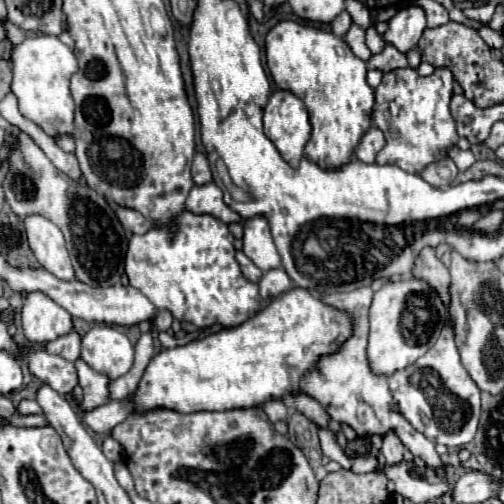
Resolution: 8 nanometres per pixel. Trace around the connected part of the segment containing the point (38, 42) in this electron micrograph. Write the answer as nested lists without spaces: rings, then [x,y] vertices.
[[[44,34],[26,38],[12,50],[12,92],[18,96],[20,112],[52,138],[74,132],[74,100],[70,94],[70,78],[76,70],[78,62],[74,52],[56,36]]]

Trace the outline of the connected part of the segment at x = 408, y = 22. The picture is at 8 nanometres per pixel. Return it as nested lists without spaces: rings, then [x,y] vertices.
[[[410,6],[400,10],[388,22],[388,30],[382,34],[382,40],[386,44],[394,44],[394,48],[400,50],[402,54],[408,54],[412,48],[416,48],[424,28],[426,28],[424,10],[420,10],[420,6]]]

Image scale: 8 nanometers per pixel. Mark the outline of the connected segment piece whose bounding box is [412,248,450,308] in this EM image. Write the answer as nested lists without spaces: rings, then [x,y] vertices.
[[[424,248],[420,252],[412,274],[414,278],[422,278],[424,282],[428,282],[438,292],[444,306],[446,308],[450,306],[450,274],[448,274],[448,268],[436,258],[434,248]]]

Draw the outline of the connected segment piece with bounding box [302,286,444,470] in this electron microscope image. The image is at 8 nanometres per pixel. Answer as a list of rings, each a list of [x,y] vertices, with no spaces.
[[[364,286],[364,288],[352,290],[352,292],[336,292],[336,294],[322,296],[322,300],[326,304],[346,310],[352,316],[354,334],[336,354],[322,356],[318,360],[316,370],[312,370],[310,374],[306,374],[302,378],[302,392],[316,398],[326,408],[326,412],[330,414],[332,420],[336,420],[340,424],[348,424],[360,438],[368,438],[374,434],[384,436],[386,432],[394,432],[402,440],[406,450],[410,450],[414,456],[422,458],[428,466],[440,470],[444,464],[434,448],[434,442],[430,442],[422,432],[414,430],[414,426],[410,426],[410,422],[406,418],[402,418],[402,414],[398,414],[398,410],[394,410],[392,394],[388,390],[386,378],[378,376],[370,370],[370,364],[366,358],[366,340],[368,340],[368,308],[372,302],[372,294],[374,294],[372,288]]]

